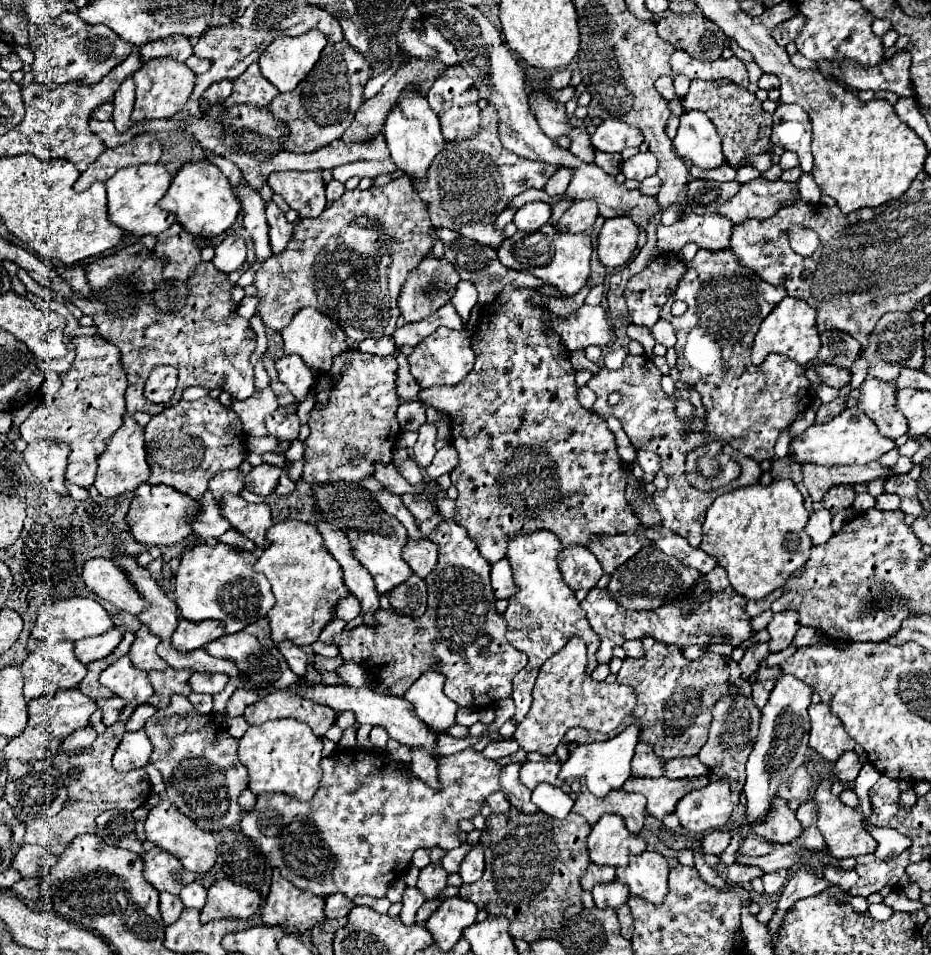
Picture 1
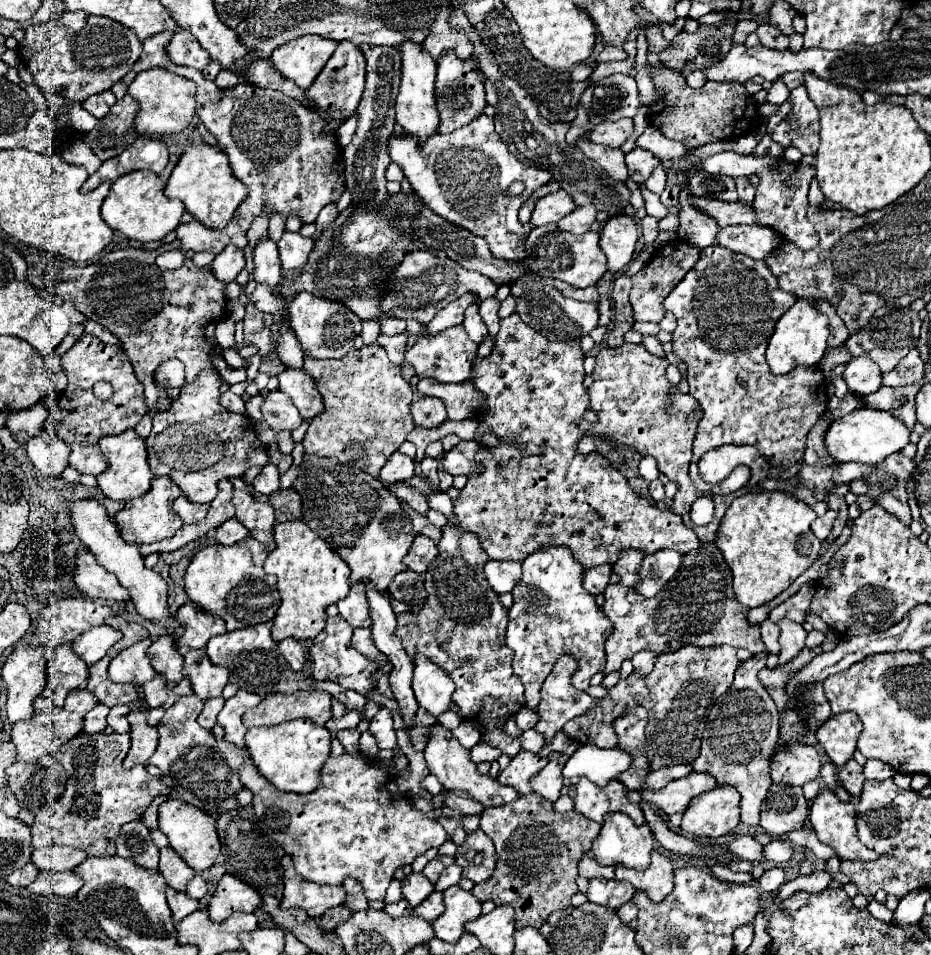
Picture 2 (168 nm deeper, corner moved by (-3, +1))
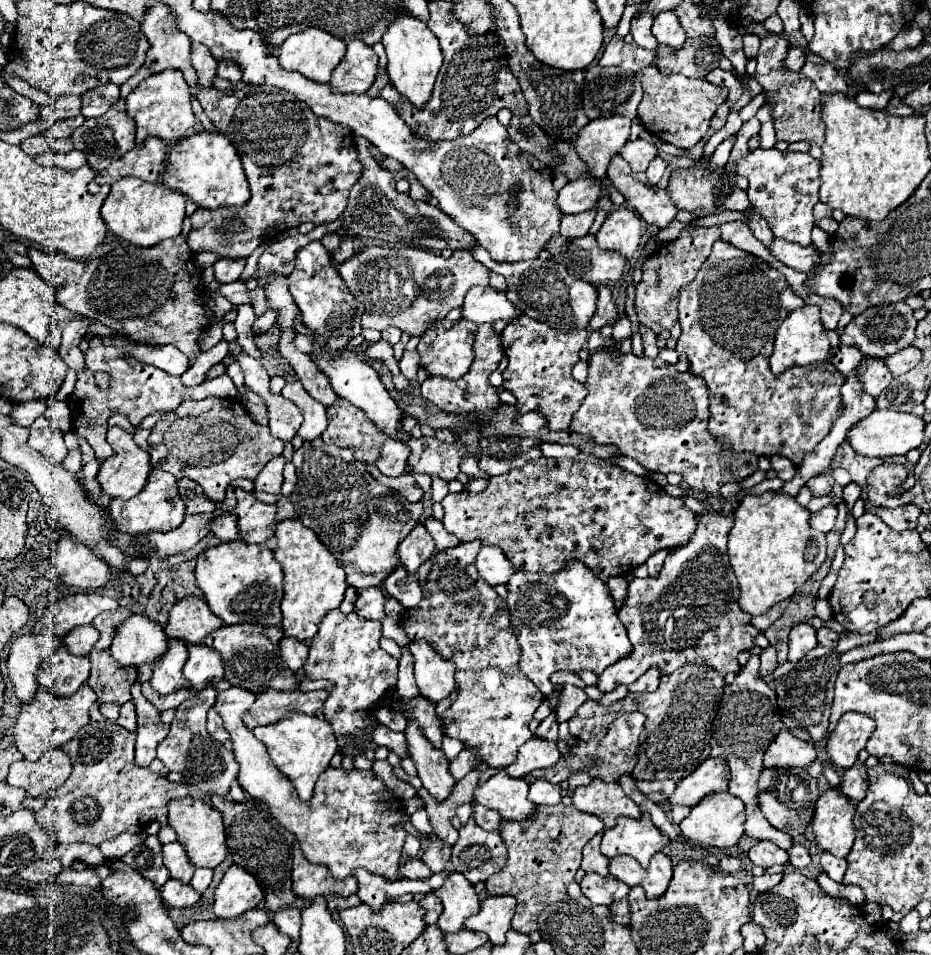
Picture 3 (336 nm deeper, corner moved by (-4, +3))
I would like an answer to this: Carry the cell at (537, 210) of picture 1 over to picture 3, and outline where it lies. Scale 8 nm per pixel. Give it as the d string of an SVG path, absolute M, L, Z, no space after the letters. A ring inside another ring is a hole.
M581 174L575 180L569 180L559 190L559 208L563 214L579 214L587 212L597 206L597 200L601 196L601 186L595 178L589 174Z

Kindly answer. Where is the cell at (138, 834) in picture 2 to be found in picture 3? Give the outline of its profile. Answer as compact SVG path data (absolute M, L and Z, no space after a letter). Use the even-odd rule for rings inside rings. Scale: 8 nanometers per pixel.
M149 836L143 846L133 848L121 860L141 876L151 880L157 888L161 888L169 880L169 870L163 866L161 842L157 840L157 836Z

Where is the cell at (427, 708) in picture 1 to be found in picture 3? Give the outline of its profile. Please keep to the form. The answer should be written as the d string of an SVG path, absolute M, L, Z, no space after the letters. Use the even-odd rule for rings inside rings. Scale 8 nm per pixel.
M425 640L411 642L409 650L415 656L415 680L421 696L435 704L447 698L455 688L455 664L437 654Z

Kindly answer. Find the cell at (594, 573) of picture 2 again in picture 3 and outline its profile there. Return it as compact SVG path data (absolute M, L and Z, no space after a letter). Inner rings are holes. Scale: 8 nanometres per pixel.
M619 576L619 578L609 578L607 582L609 590L611 590L611 596L615 600L625 600L627 598L627 586L625 586L625 578Z

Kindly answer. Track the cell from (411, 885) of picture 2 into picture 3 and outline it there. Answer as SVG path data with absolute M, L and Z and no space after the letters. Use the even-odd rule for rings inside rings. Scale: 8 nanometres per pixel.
M403 856L399 874L403 878L411 878L411 880L425 880L425 878L431 876L431 870L425 866L425 862L421 858L417 858L417 856Z

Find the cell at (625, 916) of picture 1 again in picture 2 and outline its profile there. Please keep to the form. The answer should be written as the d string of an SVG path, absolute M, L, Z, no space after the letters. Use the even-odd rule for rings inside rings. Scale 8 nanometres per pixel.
M628 902L628 904L620 906L616 912L618 912L620 920L622 920L626 926L630 926L632 930L636 928L636 912L638 912L638 908L636 908L634 902Z

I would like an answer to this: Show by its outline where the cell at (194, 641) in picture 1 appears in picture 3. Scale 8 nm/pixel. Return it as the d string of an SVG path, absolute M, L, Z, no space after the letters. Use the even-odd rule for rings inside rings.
M187 596L173 604L165 632L169 638L185 644L201 644L205 636L217 630L221 624L223 622L209 610L203 598Z

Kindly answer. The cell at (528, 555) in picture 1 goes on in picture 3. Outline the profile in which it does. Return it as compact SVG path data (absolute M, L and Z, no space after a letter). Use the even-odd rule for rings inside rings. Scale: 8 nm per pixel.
M577 562L557 574L535 574L535 580L527 574L515 582L507 582L507 606L513 632L523 650L519 668L545 696L551 696L549 676L557 670L591 670L601 674L607 666L629 656L633 646L625 626L617 618L617 608L605 582L593 578Z

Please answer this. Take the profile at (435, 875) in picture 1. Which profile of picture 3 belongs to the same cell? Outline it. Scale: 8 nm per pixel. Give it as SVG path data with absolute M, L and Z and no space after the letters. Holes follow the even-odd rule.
M429 838L429 846L421 858L429 866L431 872L441 872L447 868L451 860L451 846L443 842L441 838Z

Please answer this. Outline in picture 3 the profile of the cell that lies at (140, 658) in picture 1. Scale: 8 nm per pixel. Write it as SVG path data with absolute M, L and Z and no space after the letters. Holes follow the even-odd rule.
M171 640L167 654L159 660L159 664L153 670L153 678L151 678L151 686L159 694L171 694L181 688L193 690L193 686L189 684L189 680L183 678L183 672L181 672L185 658L187 658L185 642Z

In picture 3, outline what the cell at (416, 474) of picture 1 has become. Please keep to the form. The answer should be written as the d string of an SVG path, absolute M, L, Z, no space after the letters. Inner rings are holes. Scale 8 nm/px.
M387 440L385 446L381 448L381 456L377 460L377 468L385 476L401 476L401 474L405 474L409 470L407 456L409 456L409 448L403 442Z

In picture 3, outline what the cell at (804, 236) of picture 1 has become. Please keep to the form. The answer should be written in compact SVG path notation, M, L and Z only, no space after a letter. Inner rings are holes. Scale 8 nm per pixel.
M777 148L753 150L737 164L737 174L749 180L749 200L755 210L765 218L777 238L797 242L801 246L811 244L813 230L813 206L819 202L819 160L801 152L781 152Z

